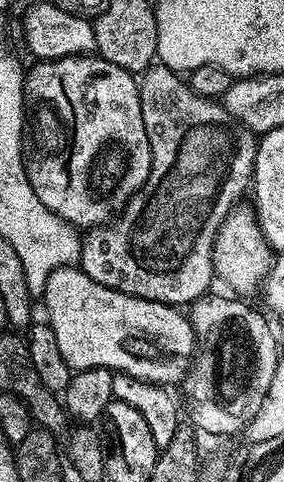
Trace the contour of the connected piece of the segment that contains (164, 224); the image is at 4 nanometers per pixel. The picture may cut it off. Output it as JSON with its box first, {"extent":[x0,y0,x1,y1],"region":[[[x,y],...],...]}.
{"extent":[79,62,259,306],"region":[[[160,62],[154,63],[145,69],[139,80],[139,87],[141,89],[143,126],[147,130],[147,138],[151,142],[151,170],[149,171],[149,177],[145,185],[141,187],[140,192],[131,197],[129,205],[126,206],[124,212],[120,213],[119,219],[116,219],[110,226],[93,228],[84,233],[81,242],[79,267],[82,272],[86,272],[91,278],[95,278],[95,282],[99,282],[111,290],[119,290],[123,294],[131,294],[135,298],[143,298],[144,300],[154,300],[155,302],[163,302],[174,306],[189,306],[192,305],[194,300],[198,300],[199,297],[206,295],[212,289],[209,287],[212,286],[213,280],[215,284],[213,243],[215,243],[217,232],[220,231],[221,225],[227,219],[229,213],[238,204],[242,203],[244,196],[241,195],[244,192],[246,195],[250,191],[259,136],[258,133],[250,130],[246,124],[236,120],[226,110],[224,103],[197,96],[189,89],[188,83],[183,82],[182,77],[178,73],[166,68]]]}

